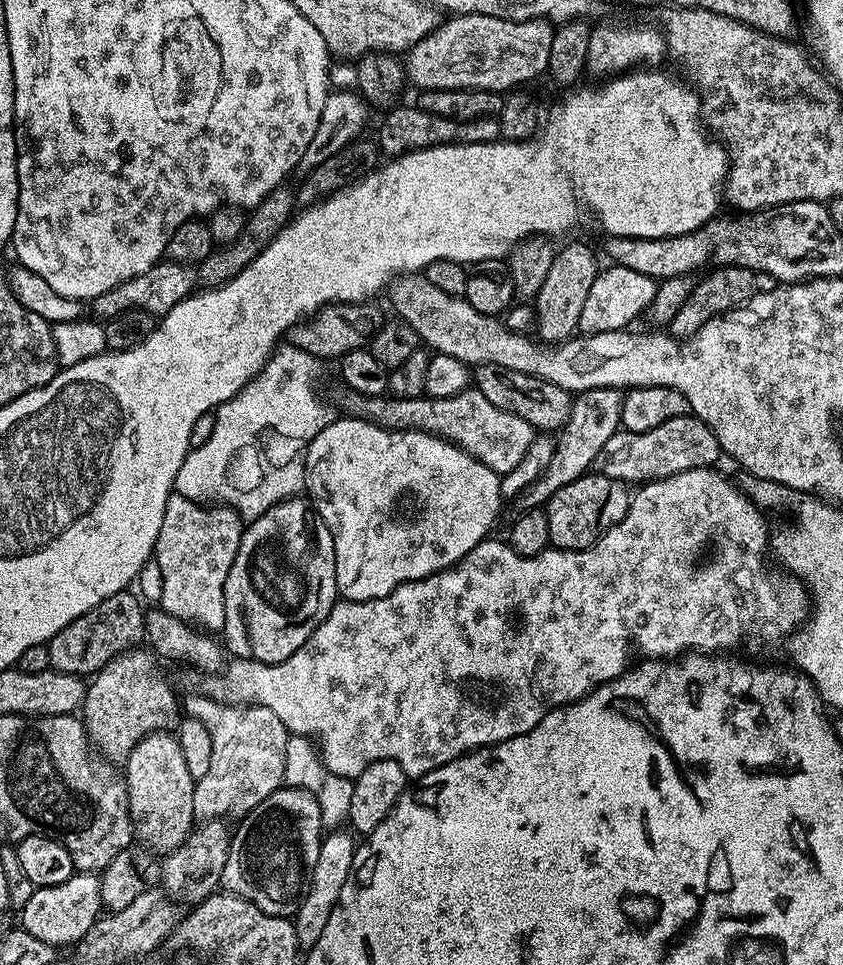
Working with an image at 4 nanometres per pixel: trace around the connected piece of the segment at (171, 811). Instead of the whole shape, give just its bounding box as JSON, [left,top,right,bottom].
[122,731,197,854]

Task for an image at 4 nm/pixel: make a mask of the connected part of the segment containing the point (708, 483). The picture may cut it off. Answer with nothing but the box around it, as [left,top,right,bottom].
[210,467,801,778]

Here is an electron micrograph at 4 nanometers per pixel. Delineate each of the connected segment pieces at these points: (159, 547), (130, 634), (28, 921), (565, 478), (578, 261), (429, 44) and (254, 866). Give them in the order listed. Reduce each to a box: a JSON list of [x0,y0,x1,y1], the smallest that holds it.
[[154,494,245,633],[47,590,145,678],[19,874,101,946],[522,388,624,509],[534,244,597,346],[406,14,554,94],[223,786,324,917]]

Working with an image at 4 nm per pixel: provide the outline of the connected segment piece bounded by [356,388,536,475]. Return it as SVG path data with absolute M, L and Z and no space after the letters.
M471 388L454 398L390 399L385 397L359 397L357 415L367 418L381 427L395 431L423 431L452 441L471 454L476 460L489 466L500 475L514 470L534 445L536 429L524 418L498 410L477 388Z

